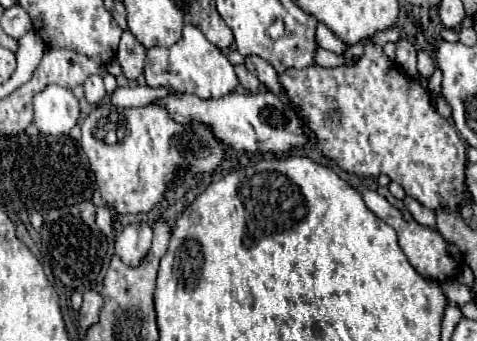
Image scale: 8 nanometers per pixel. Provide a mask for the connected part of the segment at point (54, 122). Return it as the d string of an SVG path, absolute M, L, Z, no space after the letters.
M58 84L46 86L34 96L34 126L46 136L68 134L80 118L80 106L72 90Z

